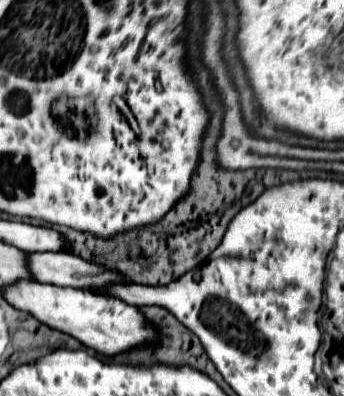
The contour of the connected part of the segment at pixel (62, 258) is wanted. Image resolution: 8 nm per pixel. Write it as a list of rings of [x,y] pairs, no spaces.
[[[64,251],[46,253],[26,253],[28,271],[38,283],[52,283],[62,287],[100,287],[110,281],[124,281],[124,277],[106,271],[100,265],[88,263],[76,255]]]

